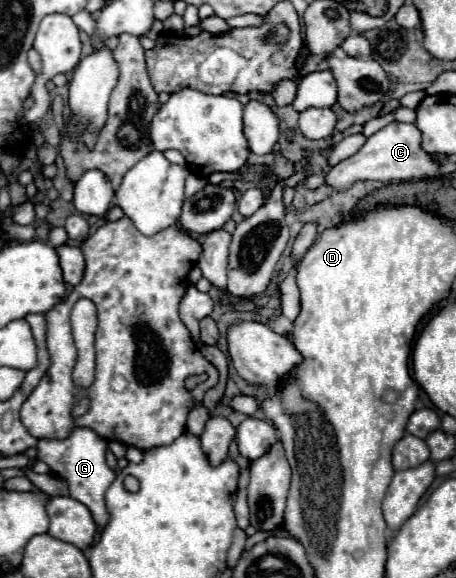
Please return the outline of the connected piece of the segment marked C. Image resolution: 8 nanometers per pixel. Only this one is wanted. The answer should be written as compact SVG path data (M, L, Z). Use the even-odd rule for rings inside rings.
M391 122L379 132L375 132L367 142L361 146L359 152L349 156L347 160L339 162L329 170L327 184L341 192L349 190L359 180L381 180L381 182L407 182L411 178L433 178L439 170L439 164L433 160L431 154L423 152L421 148L421 132L415 124L401 124Z

